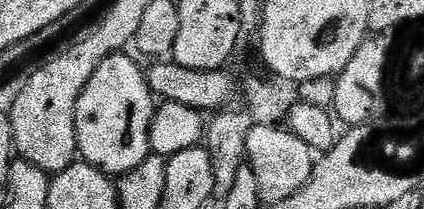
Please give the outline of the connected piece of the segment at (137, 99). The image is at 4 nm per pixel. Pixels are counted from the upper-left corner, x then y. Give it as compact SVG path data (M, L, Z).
M129 53L108 55L103 65L95 69L91 81L87 81L77 102L77 149L80 158L93 167L98 167L110 177L125 175L151 153L149 130L153 124L155 96L149 89L149 80L143 67L141 71L140 65L136 63L138 60L132 54L130 55Z

